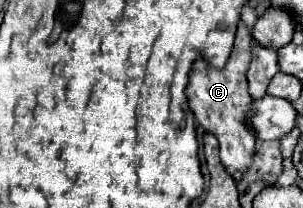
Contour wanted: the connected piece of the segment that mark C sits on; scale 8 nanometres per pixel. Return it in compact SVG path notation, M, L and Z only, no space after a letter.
M239 21L235 45L227 65L223 69L213 69L207 67L203 59L197 59L189 71L189 83L185 87L185 95L189 99L189 107L195 113L197 123L205 131L211 131L217 137L221 149L221 163L233 177L239 177L251 165L255 147L255 135L247 127L247 113L253 101L247 91L247 79L245 79L247 63L251 63L249 47L251 47L251 31L243 21Z

